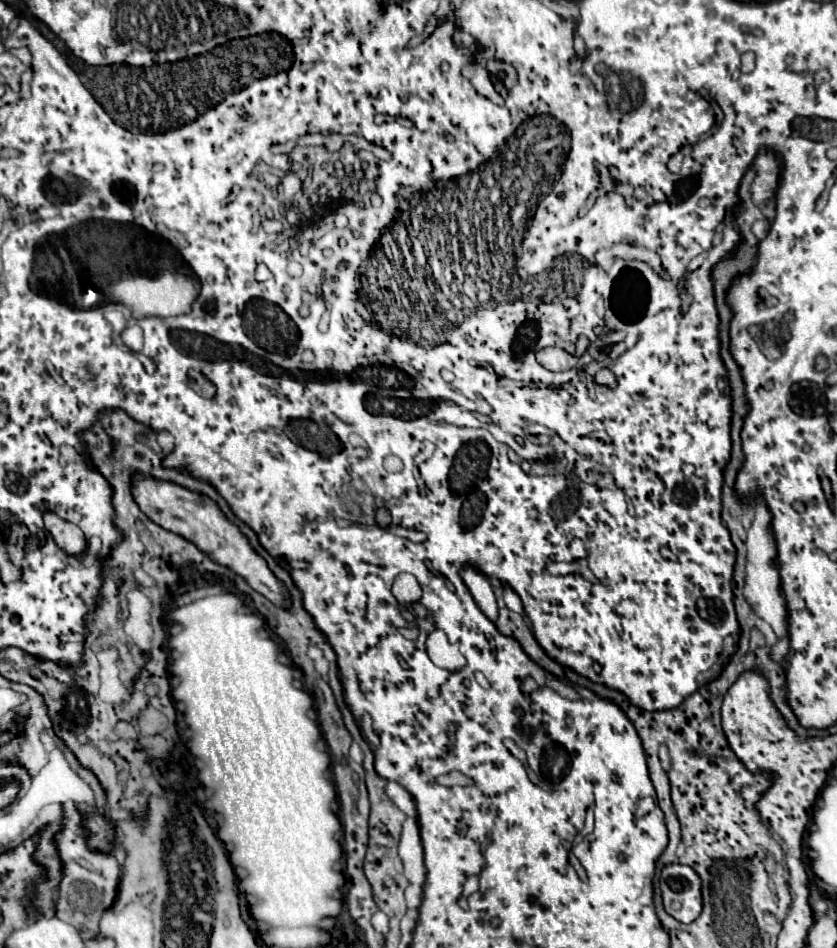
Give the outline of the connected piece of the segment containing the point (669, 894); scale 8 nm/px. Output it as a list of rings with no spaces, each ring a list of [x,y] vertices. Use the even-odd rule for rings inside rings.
[[[668,864],[660,874],[664,908],[676,920],[690,924],[702,912],[702,892],[698,874],[684,864]]]

